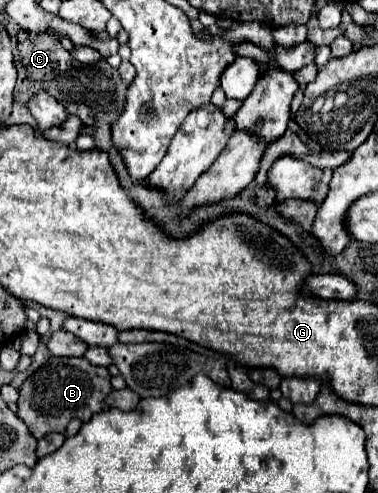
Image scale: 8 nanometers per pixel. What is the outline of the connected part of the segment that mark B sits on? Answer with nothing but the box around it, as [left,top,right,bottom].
[19,357,111,439]

